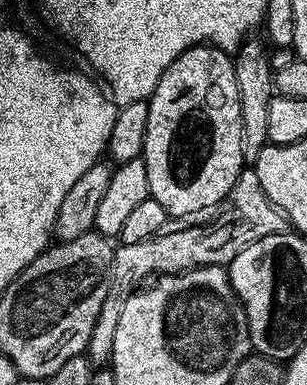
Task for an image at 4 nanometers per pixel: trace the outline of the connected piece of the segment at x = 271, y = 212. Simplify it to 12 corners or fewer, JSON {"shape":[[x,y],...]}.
{"shape":[[245,169],[223,201],[121,243],[87,348],[112,360],[134,290],[193,267],[228,265],[280,235],[285,214]]}

